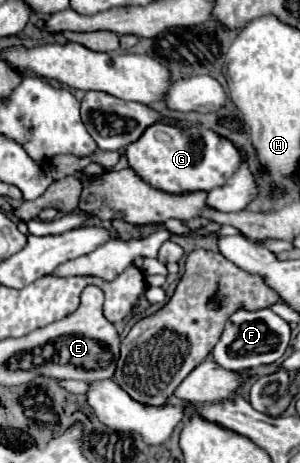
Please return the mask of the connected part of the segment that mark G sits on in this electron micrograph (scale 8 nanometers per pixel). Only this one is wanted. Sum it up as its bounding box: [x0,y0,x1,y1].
[126,124,240,194]

